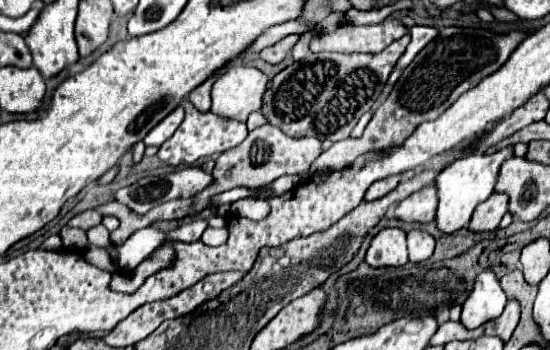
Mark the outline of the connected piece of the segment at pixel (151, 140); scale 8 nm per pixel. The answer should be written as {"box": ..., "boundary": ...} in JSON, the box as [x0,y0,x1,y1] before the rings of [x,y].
{"box":[144,106,184,146],"boundary":[[[180,106],[172,114],[168,114],[168,118],[164,118],[162,124],[158,124],[156,128],[152,128],[148,132],[148,136],[144,138],[144,144],[146,146],[162,146],[176,132],[176,128],[182,124],[182,118],[184,118],[184,108]]]}

